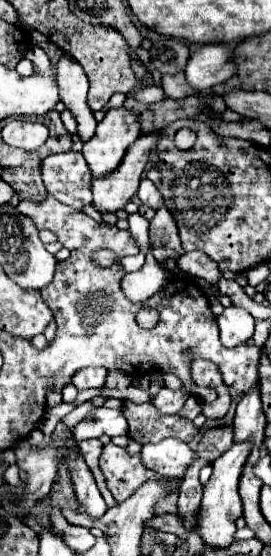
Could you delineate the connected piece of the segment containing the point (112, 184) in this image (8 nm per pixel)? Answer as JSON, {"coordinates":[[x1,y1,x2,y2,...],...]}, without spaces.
{"coordinates":[[157,133,141,135,133,143,133,149,125,153,125,161,121,161,121,169,117,169,117,173,103,179,93,179,93,207,99,213,117,213,137,195,141,173,149,161,155,141]]}

